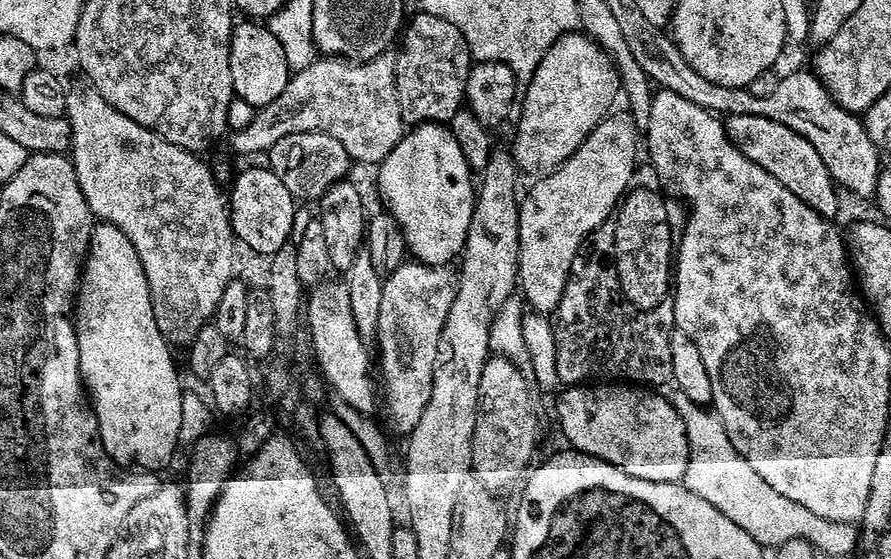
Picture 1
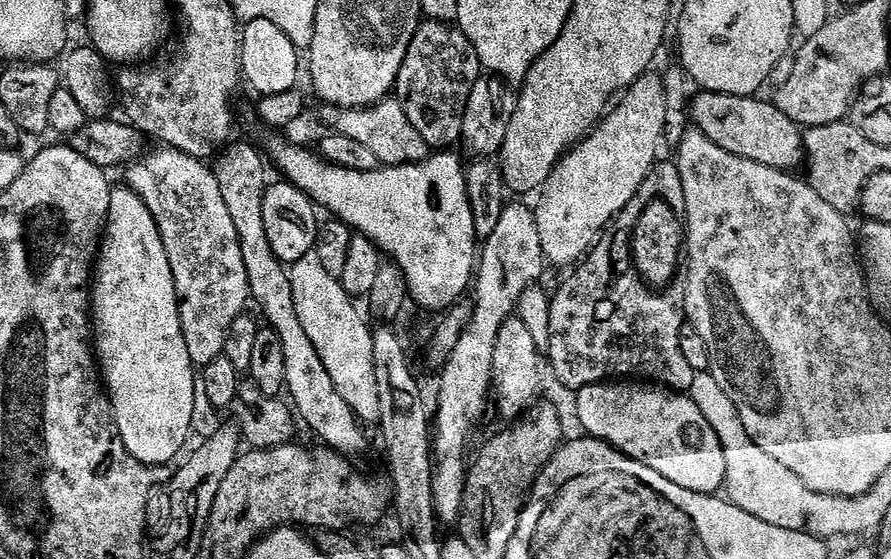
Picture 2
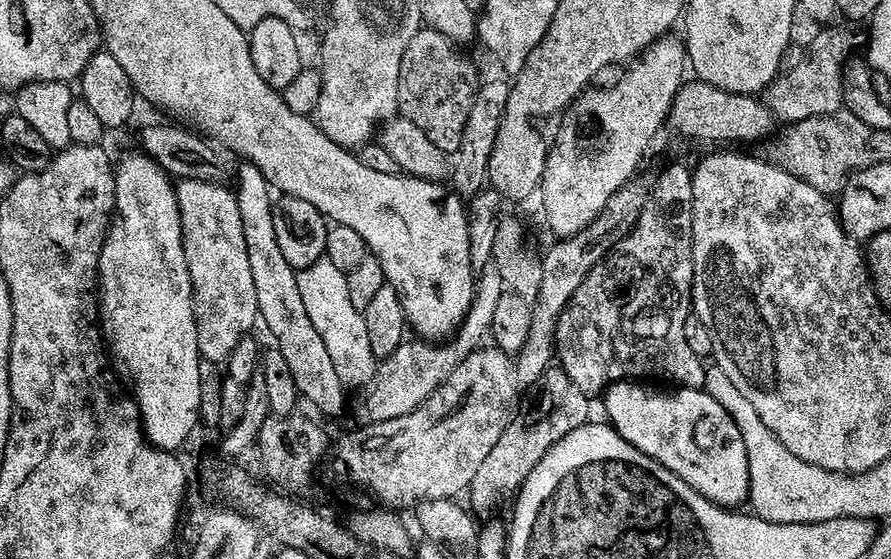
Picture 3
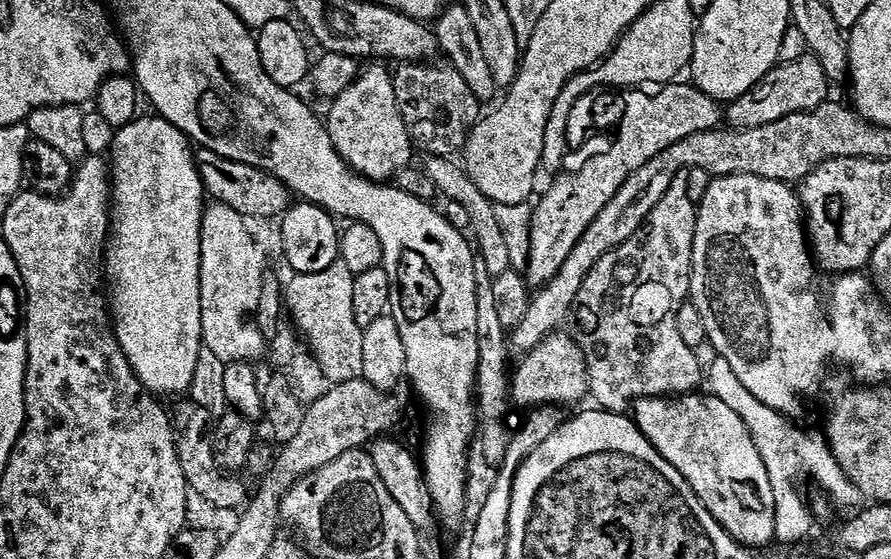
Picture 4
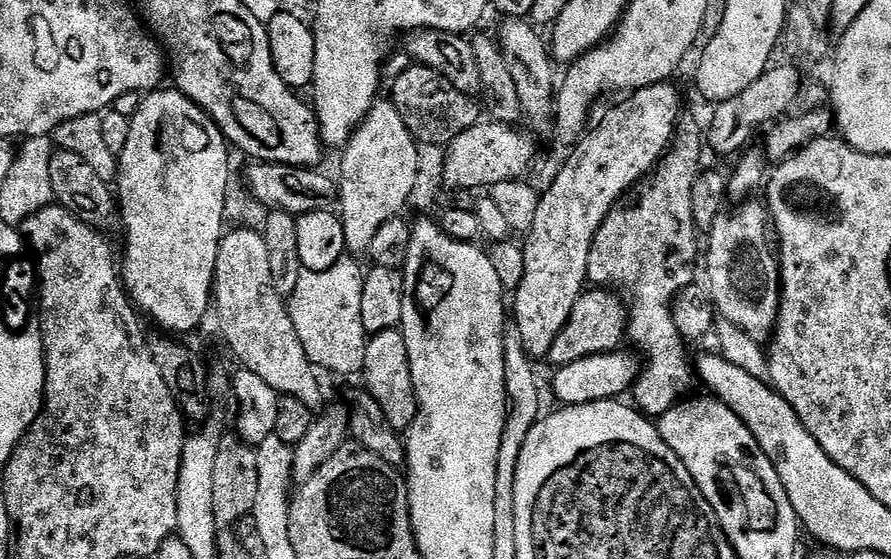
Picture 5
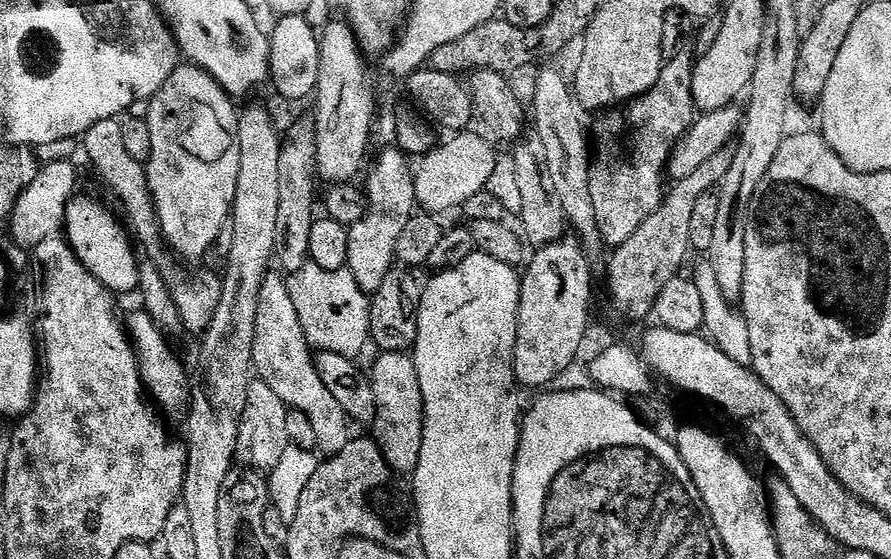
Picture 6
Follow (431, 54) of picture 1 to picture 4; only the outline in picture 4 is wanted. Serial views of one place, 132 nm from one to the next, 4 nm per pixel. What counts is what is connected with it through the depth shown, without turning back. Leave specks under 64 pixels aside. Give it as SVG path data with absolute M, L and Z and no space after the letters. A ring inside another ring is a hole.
M401 63L392 78L394 98L413 145L428 156L452 158L463 149L473 126L481 119L482 104L458 70L436 63Z

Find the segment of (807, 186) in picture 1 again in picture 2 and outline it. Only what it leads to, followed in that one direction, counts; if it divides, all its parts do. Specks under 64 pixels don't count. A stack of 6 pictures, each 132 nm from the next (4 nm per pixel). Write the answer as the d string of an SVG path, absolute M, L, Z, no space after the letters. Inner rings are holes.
M703 90L695 93L697 96L692 100L692 120L695 131L706 134L706 138L710 138L710 142L714 142L718 146L722 146L722 150L726 150L730 154L734 154L738 158L746 158L750 162L758 162L762 166L770 166L776 168L780 172L791 173L792 168L796 168L805 163L804 154L804 132L800 125L795 124L790 118L786 118L786 114L782 114L782 110L776 108L775 103L768 104L761 98L756 96L731 96L730 94L718 94L717 92L705 92Z

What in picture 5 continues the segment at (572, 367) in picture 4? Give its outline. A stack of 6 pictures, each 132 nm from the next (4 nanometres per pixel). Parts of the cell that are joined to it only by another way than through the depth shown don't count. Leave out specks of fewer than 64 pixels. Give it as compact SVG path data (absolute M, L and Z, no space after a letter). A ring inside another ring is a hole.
M585 290L578 302L574 302L574 310L570 310L568 321L562 326L558 338L554 338L546 357L547 363L561 368L570 362L578 362L578 358L617 351L621 347L620 339L625 339L627 323L628 309L615 291Z

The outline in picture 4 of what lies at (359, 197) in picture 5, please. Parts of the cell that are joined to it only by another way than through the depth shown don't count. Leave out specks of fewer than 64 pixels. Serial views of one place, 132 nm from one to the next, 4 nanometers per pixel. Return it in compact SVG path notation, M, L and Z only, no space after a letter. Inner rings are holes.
M384 66L376 67L380 68L366 69L365 67L353 84L341 96L331 101L332 109L329 110L328 116L326 115L326 127L334 142L336 152L353 172L360 173L367 180L388 182L395 177L397 172L413 163L414 145L400 117L398 102L394 98L393 73L387 72L386 69L382 68Z

